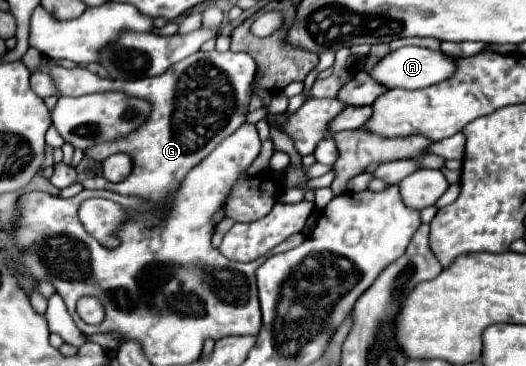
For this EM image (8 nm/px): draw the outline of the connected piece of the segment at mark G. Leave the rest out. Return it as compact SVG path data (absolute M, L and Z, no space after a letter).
M197 51L191 57L175 63L163 75L155 79L137 79L137 81L113 81L103 79L85 67L65 69L65 67L39 67L39 71L49 73L61 95L77 97L87 93L103 91L123 91L127 95L143 97L153 105L151 117L143 127L129 133L125 139L113 143L101 143L85 153L91 159L105 159L113 153L129 153L133 157L133 171L121 183L109 183L103 177L88 178L83 181L83 189L109 189L121 195L139 195L163 203L171 199L171 193L181 183L181 179L201 163L225 137L245 123L249 99L251 99L251 81L255 75L255 61L247 53L203 53Z

